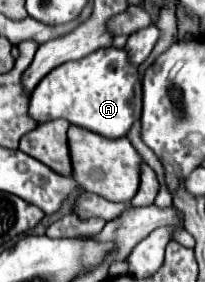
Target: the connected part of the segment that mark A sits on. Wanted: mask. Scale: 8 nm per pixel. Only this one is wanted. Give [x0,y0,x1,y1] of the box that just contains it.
[29,48,141,138]

